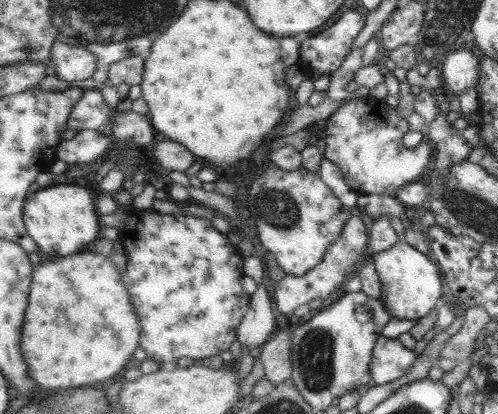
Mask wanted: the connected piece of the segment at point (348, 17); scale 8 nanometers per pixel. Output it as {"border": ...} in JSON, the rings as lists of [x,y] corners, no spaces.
{"border":[[[352,8],[330,28],[320,34],[299,38],[299,61],[308,68],[320,72],[327,79],[342,66],[346,55],[352,49],[354,39],[364,27],[362,16]]]}

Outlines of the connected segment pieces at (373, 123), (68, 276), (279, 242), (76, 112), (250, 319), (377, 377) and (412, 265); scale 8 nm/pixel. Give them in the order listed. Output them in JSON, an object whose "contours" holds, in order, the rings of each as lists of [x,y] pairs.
{"contours":[[[[370,95],[346,99],[336,112],[330,114],[326,120],[326,148],[324,157],[335,163],[342,171],[345,182],[358,195],[361,194],[387,194],[394,196],[402,186],[418,181],[428,170],[428,163],[435,154],[432,142],[424,140],[414,148],[408,148],[402,142],[404,134],[409,130],[408,120],[398,116],[398,110],[392,110],[383,100]]],[[[79,251],[33,268],[34,282],[30,286],[20,348],[28,366],[28,376],[40,390],[64,391],[78,386],[93,387],[119,376],[118,372],[133,361],[130,354],[138,348],[140,326],[120,276],[108,258],[96,252]]],[[[272,161],[250,186],[246,202],[248,202],[248,210],[255,218],[260,242],[266,250],[276,256],[277,263],[284,272],[294,275],[304,275],[314,268],[324,258],[332,240],[340,238],[346,220],[353,216],[350,208],[344,206],[332,193],[330,187],[320,179],[319,173],[308,171],[302,166],[294,171],[281,170]]],[[[88,89],[72,107],[66,126],[76,131],[95,130],[109,138],[112,133],[108,119],[110,119],[110,110],[103,94],[100,90]]],[[[262,284],[251,294],[248,308],[237,326],[237,340],[253,353],[260,348],[275,332],[280,319],[272,310],[271,290]]],[[[380,335],[374,345],[369,365],[372,385],[389,384],[401,378],[414,365],[417,355],[397,339]]],[[[403,240],[396,242],[388,250],[370,254],[382,288],[379,299],[392,318],[418,321],[441,304],[441,272],[439,266],[428,255],[416,250]]]]}

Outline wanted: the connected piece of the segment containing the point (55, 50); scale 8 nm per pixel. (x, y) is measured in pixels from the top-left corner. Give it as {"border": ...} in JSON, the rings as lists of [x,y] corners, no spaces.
{"border":[[[60,41],[52,45],[50,51],[58,80],[73,83],[92,76],[96,69],[96,56],[83,46],[75,47]]]}

